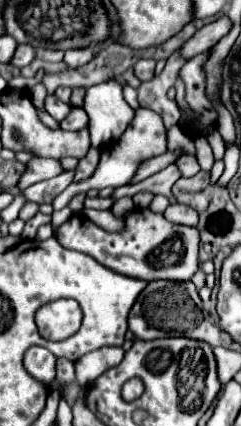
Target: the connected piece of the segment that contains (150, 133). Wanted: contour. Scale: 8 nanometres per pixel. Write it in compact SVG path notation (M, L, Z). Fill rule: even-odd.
M139 108L135 112L135 118L131 120L129 128L121 134L121 140L117 140L117 144L113 144L111 148L107 146L107 148L101 149L99 164L97 164L95 172L89 178L81 180L81 182L71 182L53 200L53 204L51 204L53 210L65 208L71 202L71 198L75 198L81 192L87 194L89 190L101 190L101 188L107 188L107 186L119 188L119 186L129 184L133 180L133 176L135 176L135 172L137 172L137 168L139 168L139 164L143 160L149 160L149 158L153 158L157 154L163 154L163 152L167 152L167 134L165 134L165 126L163 126L161 116L157 116L157 112L153 112L153 110Z

